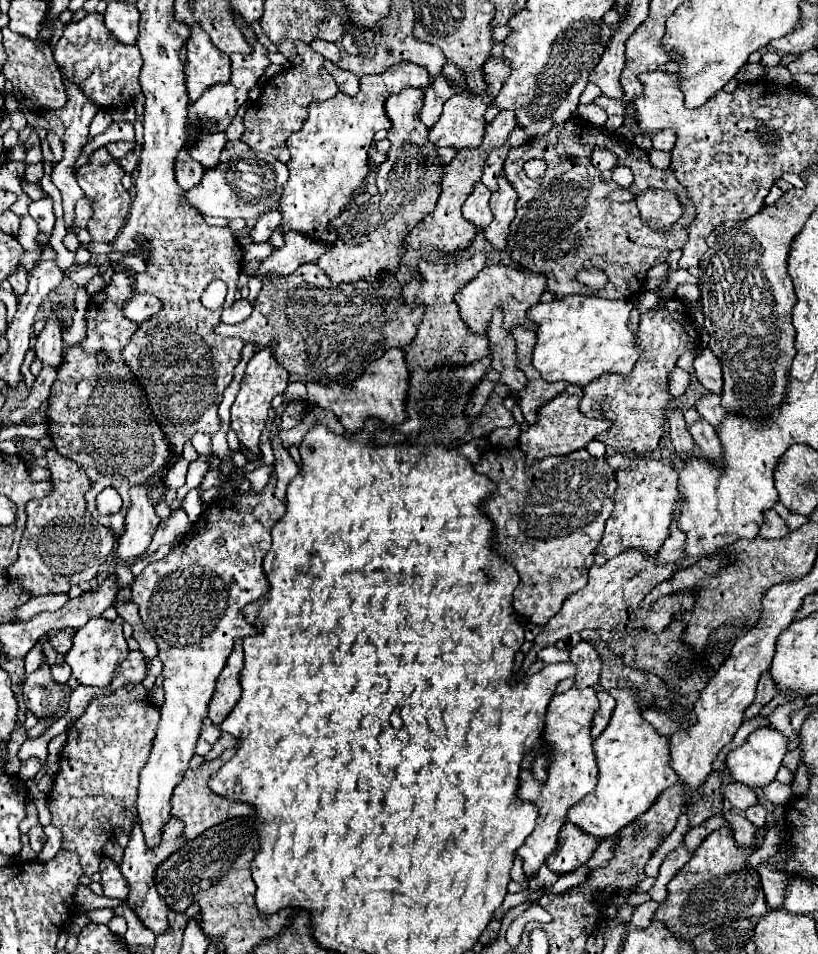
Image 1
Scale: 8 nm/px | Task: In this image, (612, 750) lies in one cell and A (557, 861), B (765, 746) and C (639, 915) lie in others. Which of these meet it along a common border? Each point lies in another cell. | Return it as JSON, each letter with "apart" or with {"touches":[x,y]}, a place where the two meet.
{"A":{"touches":[581,829]},"B":"apart","C":"apart"}

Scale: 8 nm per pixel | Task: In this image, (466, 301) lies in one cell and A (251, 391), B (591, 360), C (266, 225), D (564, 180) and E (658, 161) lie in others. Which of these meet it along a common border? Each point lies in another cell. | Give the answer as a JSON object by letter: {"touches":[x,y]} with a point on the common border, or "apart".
{"A":"apart","B":{"touches":[529,317]},"C":"apart","D":{"touches":[536,271]},"E":"apart"}

